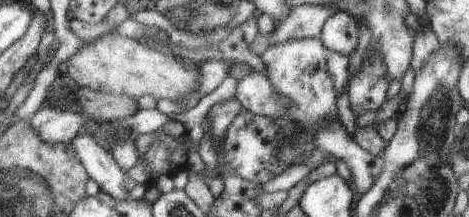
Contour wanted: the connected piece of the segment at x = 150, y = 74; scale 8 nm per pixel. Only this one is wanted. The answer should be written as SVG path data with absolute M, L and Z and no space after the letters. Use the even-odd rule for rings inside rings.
M108 33L93 42L89 41L73 54L68 60L67 72L79 87L104 92L107 94L120 94L140 99L149 95L158 101L162 98L177 100L185 98L197 84L196 78L200 65L189 59L176 59L165 56L162 52L143 46L139 41ZM194 66L198 66L198 70Z

